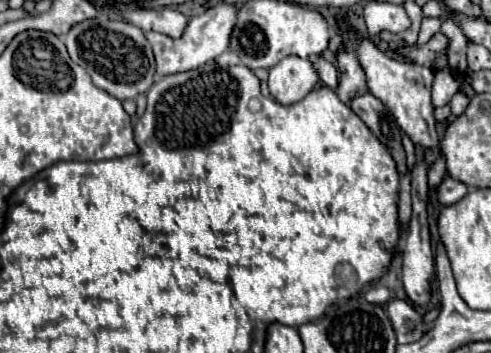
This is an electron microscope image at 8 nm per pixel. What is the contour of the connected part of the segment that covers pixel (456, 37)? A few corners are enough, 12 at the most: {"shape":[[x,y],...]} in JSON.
{"shape":[[451,19],[440,31],[450,39],[449,67],[459,72],[468,67],[467,38]]}

